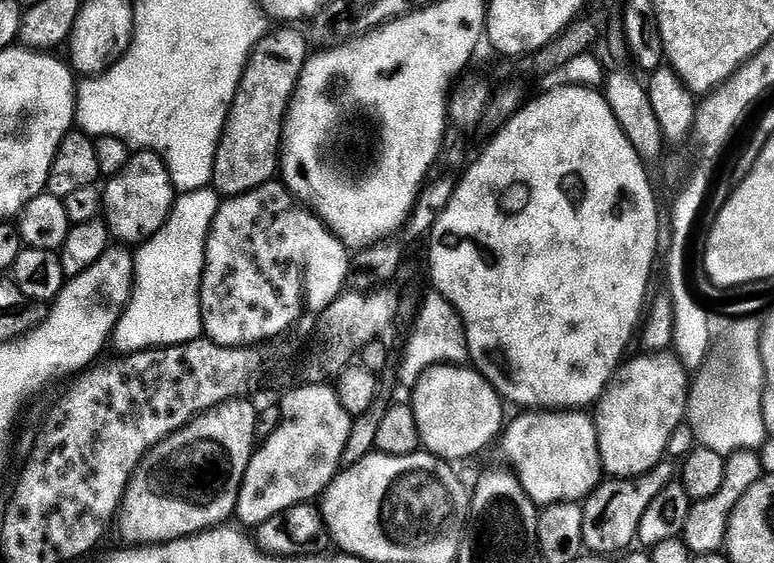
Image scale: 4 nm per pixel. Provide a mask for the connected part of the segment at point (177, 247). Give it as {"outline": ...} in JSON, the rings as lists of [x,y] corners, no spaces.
{"outline":[[[209,186],[202,190],[194,190],[193,192],[185,192],[177,195],[176,204],[172,208],[172,213],[167,222],[162,226],[162,230],[158,230],[158,234],[154,234],[154,238],[150,238],[144,244],[139,245],[135,249],[134,259],[136,261],[136,278],[134,281],[134,291],[131,300],[128,301],[128,307],[120,316],[120,320],[116,323],[116,331],[114,333],[114,344],[121,349],[121,353],[144,352],[148,348],[166,348],[170,344],[185,344],[191,340],[201,339],[204,331],[204,323],[202,322],[202,310],[200,309],[200,283],[202,282],[202,274],[204,273],[204,247],[208,241],[208,231],[214,222],[216,212],[222,203],[222,197],[215,188]]]}

